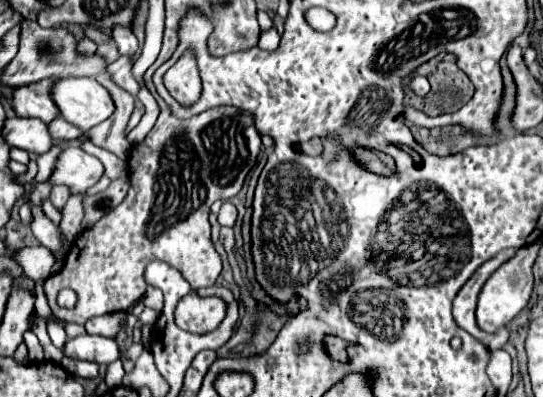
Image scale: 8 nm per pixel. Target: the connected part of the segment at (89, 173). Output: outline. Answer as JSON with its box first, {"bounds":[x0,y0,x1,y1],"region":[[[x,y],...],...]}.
{"bounds":[49,148,103,192],"region":[[[65,148],[49,176],[51,186],[63,184],[75,192],[85,192],[103,176],[103,164],[81,148]]]}

